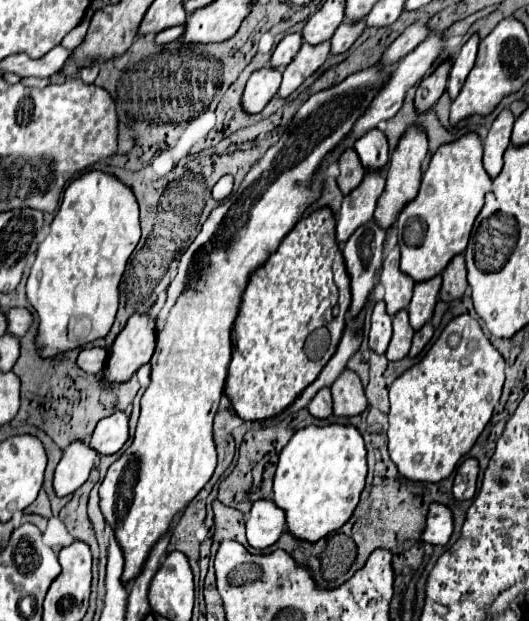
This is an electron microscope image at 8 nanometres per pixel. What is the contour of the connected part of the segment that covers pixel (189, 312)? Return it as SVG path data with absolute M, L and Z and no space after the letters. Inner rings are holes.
M395 66L389 68L365 68L363 72L355 72L347 76L347 80L335 84L333 88L325 88L313 96L309 96L301 108L293 114L289 128L281 134L281 140L273 144L257 164L247 172L241 186L231 192L205 220L197 238L187 246L187 250L179 258L179 272L169 284L169 296L163 310L157 316L157 348L151 358L151 384L141 398L141 416L137 422L135 438L129 450L113 462L105 480L99 488L101 512L105 524L113 528L117 542L121 544L121 552L125 558L125 568L121 582L129 586L131 580L139 576L143 564L159 538L163 538L171 524L187 504L199 494L199 490L209 482L215 470L217 454L213 444L213 418L217 414L219 400L223 396L227 366L231 360L231 326L237 318L241 294L247 286L249 274L261 266L263 260L283 240L283 236L297 224L299 216L321 196L319 170L323 158L333 152L353 130L357 116L369 108L373 96L387 84Z

